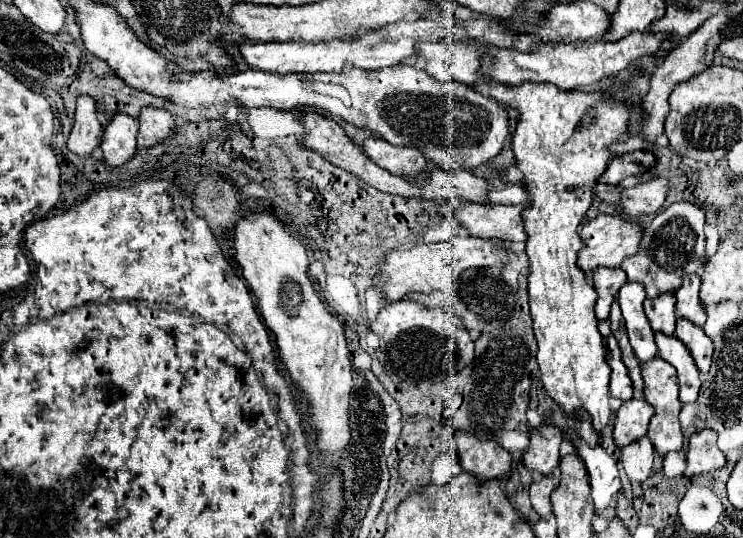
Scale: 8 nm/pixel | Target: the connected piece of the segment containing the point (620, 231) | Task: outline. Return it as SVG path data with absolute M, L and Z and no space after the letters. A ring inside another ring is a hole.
M598 215L592 221L588 221L580 229L580 237L584 241L584 247L578 255L578 266L582 271L594 271L596 267L618 267L626 257L632 257L640 251L640 243L644 237L644 227L640 227L636 221L632 221L626 215Z

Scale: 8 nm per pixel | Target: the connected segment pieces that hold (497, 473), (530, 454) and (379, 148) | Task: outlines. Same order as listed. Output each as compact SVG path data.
M466 431L454 435L462 469L480 481L512 475L512 455L496 441L478 441Z
M540 425L538 429L532 429L530 431L530 447L524 451L524 465L530 471L550 475L560 463L560 453L558 453L560 441L562 441L562 431L558 427L554 427L554 425Z
M368 137L362 145L362 151L382 169L392 175L406 175L416 179L418 175L426 175L428 163L424 155L414 147L398 147L380 137Z

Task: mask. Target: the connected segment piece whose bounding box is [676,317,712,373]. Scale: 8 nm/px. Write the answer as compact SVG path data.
M678 317L676 337L690 349L690 353L696 361L696 367L702 373L708 373L710 371L710 359L712 359L712 341L706 337L706 333L698 325Z

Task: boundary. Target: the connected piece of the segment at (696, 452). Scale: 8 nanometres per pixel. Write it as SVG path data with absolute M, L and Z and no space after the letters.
M704 429L704 431L698 431L690 437L684 477L708 473L708 471L720 469L724 465L726 465L726 457L716 447L716 431Z

